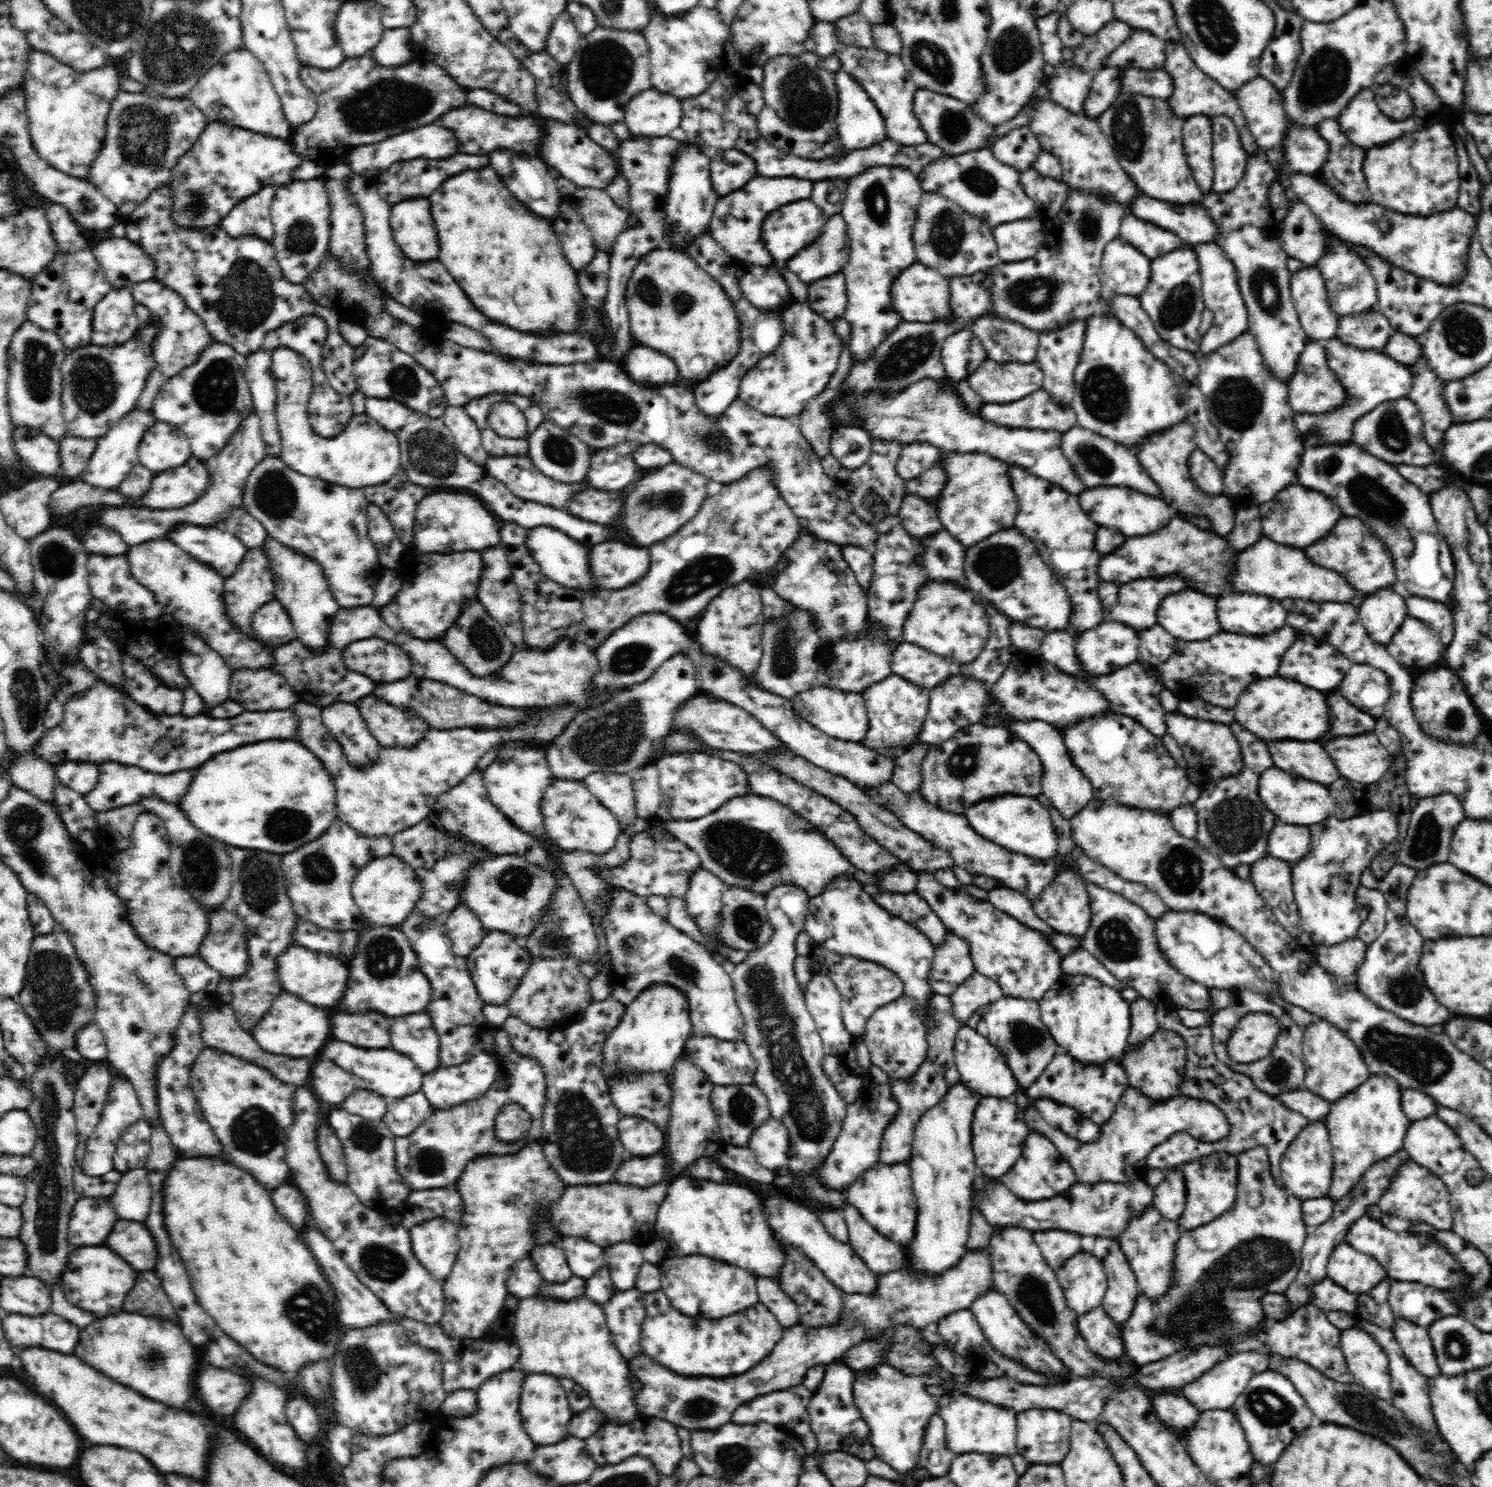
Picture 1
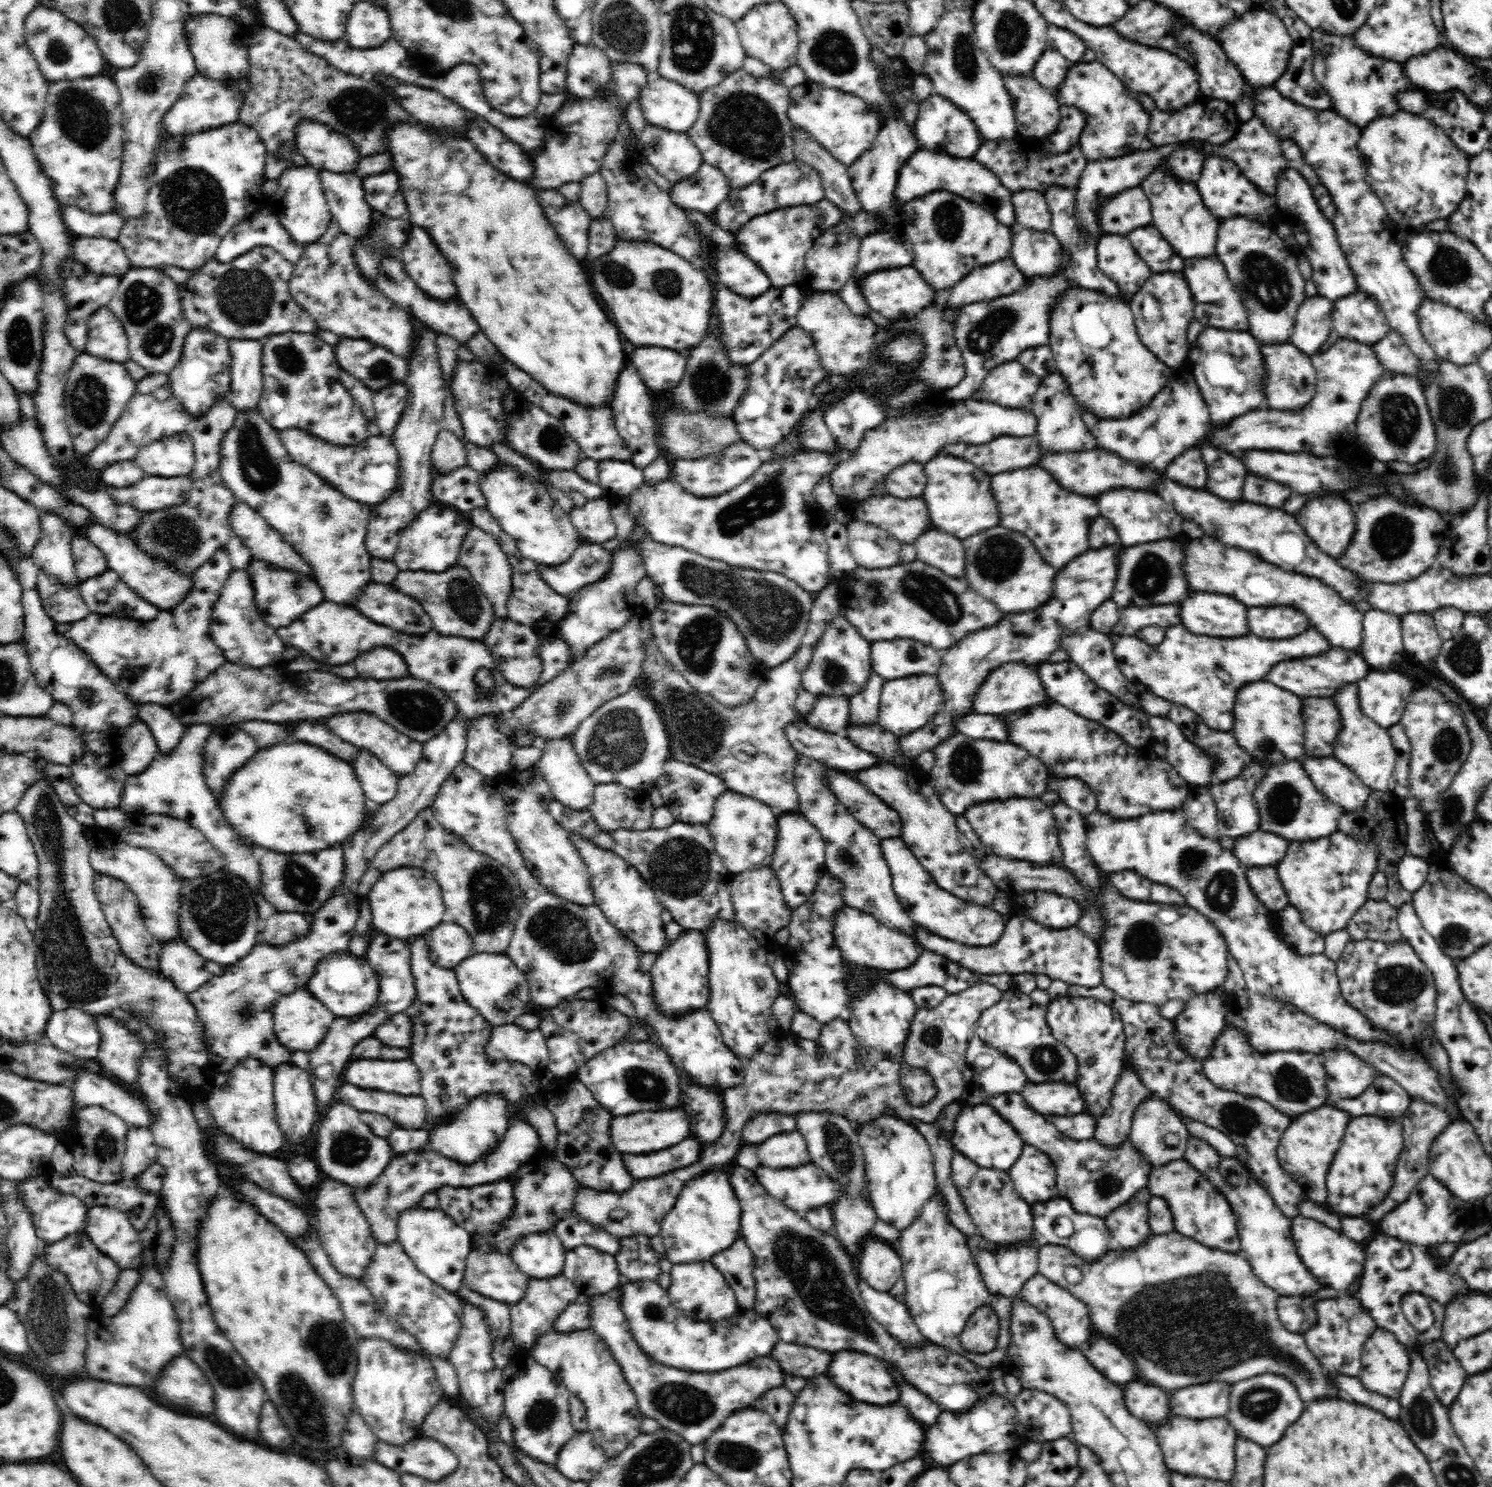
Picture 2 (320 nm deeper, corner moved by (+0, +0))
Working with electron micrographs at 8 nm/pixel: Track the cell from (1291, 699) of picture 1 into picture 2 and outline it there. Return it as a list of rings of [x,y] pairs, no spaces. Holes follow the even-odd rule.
[[[1252,682],[1238,690],[1234,702],[1232,735],[1238,746],[1255,761],[1273,765],[1304,757],[1302,698],[1270,682]]]

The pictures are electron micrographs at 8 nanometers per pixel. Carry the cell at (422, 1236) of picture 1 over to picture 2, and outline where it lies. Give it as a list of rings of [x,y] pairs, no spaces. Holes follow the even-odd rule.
[[[420,1204],[400,1213],[397,1220],[398,1242],[414,1264],[428,1278],[453,1293],[463,1284],[471,1234],[440,1208],[424,1209]]]

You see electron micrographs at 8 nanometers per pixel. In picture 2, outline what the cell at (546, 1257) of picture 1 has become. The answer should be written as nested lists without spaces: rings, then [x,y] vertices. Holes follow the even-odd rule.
[[[553,1230],[526,1234],[508,1248],[508,1256],[530,1279],[562,1274],[566,1249]]]

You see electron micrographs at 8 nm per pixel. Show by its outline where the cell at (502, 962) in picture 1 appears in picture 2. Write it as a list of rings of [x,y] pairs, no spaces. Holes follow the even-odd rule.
[[[506,953],[470,955],[454,972],[465,1002],[493,1027],[512,1024],[531,1000],[524,973],[520,973]]]

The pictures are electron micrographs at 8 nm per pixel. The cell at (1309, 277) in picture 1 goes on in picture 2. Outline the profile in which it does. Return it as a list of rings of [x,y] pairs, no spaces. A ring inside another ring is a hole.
[[[1320,294],[1308,297],[1296,313],[1288,342],[1308,356],[1326,349],[1334,339],[1332,304]]]

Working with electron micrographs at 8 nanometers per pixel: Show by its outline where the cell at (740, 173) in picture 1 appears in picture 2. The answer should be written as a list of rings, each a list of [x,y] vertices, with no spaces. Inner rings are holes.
[[[703,163],[692,176],[672,182],[668,195],[684,212],[696,211],[711,215],[728,198],[731,189],[722,171]]]

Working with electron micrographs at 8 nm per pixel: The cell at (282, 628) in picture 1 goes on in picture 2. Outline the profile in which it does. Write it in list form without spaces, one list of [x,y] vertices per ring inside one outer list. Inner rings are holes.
[[[254,557],[246,566],[245,571],[248,573],[255,591],[256,610],[259,611],[264,622],[267,622],[270,627],[288,626],[290,622],[300,619],[301,614],[325,600],[324,592],[316,580],[297,570],[278,568]]]

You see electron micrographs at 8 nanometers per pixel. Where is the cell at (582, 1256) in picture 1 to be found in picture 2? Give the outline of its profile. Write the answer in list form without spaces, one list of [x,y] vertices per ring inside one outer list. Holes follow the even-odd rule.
[[[579,1246],[566,1251],[562,1274],[574,1283],[580,1296],[606,1295],[624,1279],[619,1265],[613,1254]]]

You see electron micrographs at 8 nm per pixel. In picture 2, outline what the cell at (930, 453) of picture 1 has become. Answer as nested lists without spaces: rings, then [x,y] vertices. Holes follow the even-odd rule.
[[[910,462],[888,476],[883,493],[900,499],[916,498],[922,496],[925,485],[924,465]]]

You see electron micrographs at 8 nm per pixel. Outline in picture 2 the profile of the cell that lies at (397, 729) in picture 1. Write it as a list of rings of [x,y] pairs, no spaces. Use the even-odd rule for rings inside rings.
[[[354,711],[325,717],[320,722],[328,731],[332,731],[334,735],[339,736],[342,740],[348,741],[364,751],[371,752],[380,762],[399,776],[410,774],[422,758],[423,742],[418,742],[408,737],[408,735],[396,731],[376,715]]]

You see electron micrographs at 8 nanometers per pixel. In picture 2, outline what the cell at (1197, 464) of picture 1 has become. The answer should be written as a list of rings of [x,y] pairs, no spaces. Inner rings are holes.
[[[1192,447],[1180,454],[1164,470],[1164,476],[1174,480],[1177,485],[1192,489],[1203,489],[1207,482],[1206,464],[1200,458],[1200,449]],[[1182,482],[1182,484],[1180,484]]]

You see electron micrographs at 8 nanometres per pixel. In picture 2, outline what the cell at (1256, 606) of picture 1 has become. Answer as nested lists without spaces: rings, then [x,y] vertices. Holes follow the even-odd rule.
[[[1291,605],[1250,608],[1248,628],[1260,638],[1294,638],[1311,628],[1308,617]]]

